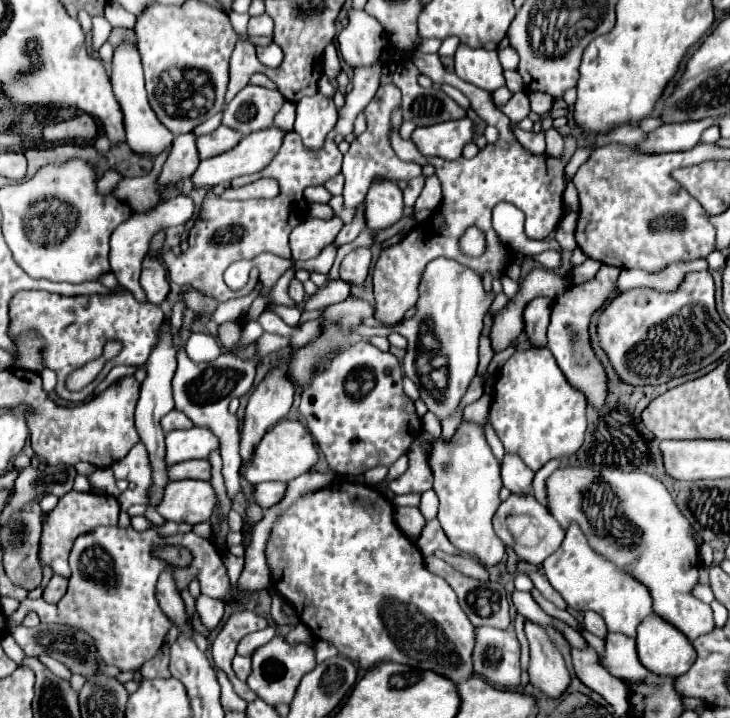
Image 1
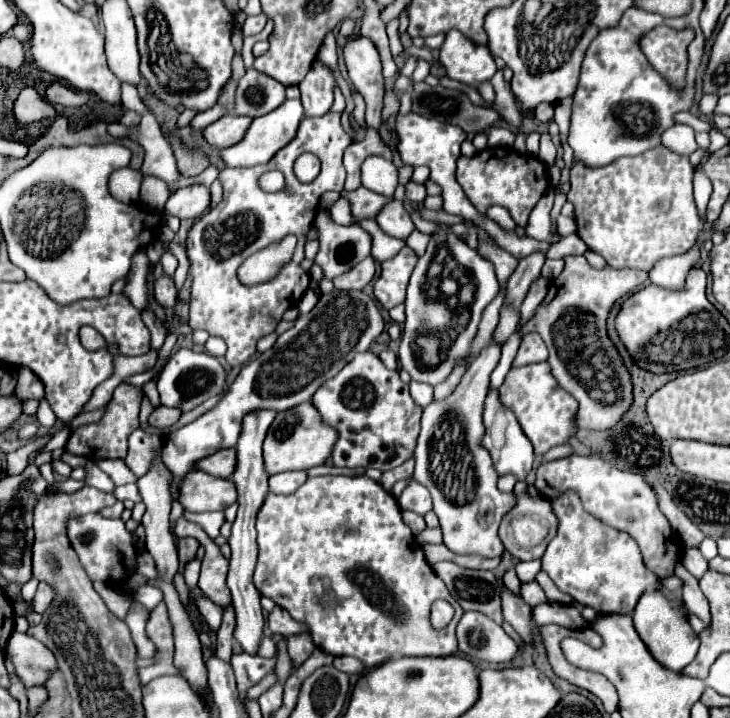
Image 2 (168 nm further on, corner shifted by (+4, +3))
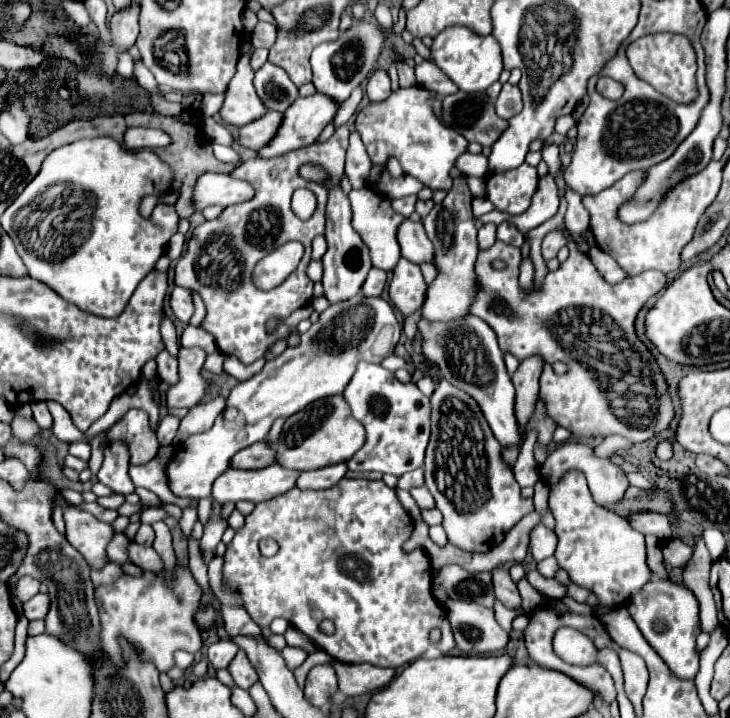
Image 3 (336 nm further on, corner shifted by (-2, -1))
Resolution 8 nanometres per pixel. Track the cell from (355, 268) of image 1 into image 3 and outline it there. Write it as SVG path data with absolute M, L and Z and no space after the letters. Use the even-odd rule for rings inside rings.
M372 267L370 273L368 273L366 283L362 285L362 295L366 295L366 297L380 297L384 287L386 287L386 271Z

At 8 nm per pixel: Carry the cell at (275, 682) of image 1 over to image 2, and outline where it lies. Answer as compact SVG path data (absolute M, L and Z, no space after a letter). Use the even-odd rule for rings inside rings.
M232 655L232 669L236 675L238 691L246 693L252 685L260 683L268 673L274 671L278 657L258 657L258 655Z

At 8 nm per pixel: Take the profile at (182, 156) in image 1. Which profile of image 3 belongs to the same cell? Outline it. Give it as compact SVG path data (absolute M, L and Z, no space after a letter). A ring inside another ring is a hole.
M250 51L240 57L236 75L232 77L232 81L228 85L226 99L220 109L222 119L232 125L252 123L268 111L264 107L264 103L260 103L260 97L254 91L254 85L252 85L254 71L250 69L248 63L250 63Z

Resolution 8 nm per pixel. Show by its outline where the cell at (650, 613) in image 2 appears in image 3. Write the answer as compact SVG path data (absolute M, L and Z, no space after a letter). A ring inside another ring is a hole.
M670 579L648 581L636 595L632 595L626 607L638 629L642 631L644 639L664 659L668 669L680 679L694 679L698 673L696 635L700 627L700 617L696 597L684 587L684 583L676 583Z

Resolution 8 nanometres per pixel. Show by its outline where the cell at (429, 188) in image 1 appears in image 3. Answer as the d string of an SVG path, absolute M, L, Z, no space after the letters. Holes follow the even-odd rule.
M356 130L352 131L346 153L346 175L350 177L352 189L360 189L368 183L368 171L371 166L372 162L359 133Z

